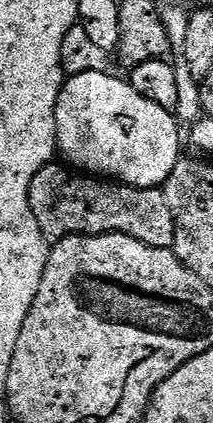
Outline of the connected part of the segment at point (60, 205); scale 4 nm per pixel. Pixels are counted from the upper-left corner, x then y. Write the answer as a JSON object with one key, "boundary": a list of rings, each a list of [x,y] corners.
{"boundary":[[[59,162],[46,164],[35,175],[29,186],[29,206],[33,210],[33,218],[37,218],[37,226],[41,226],[43,236],[49,242],[58,242],[67,236],[100,236],[120,232],[129,238],[137,238],[137,242],[145,242],[145,246],[174,249],[177,238],[175,210],[162,187],[135,188],[132,184],[120,184],[110,178],[80,174]]]}

